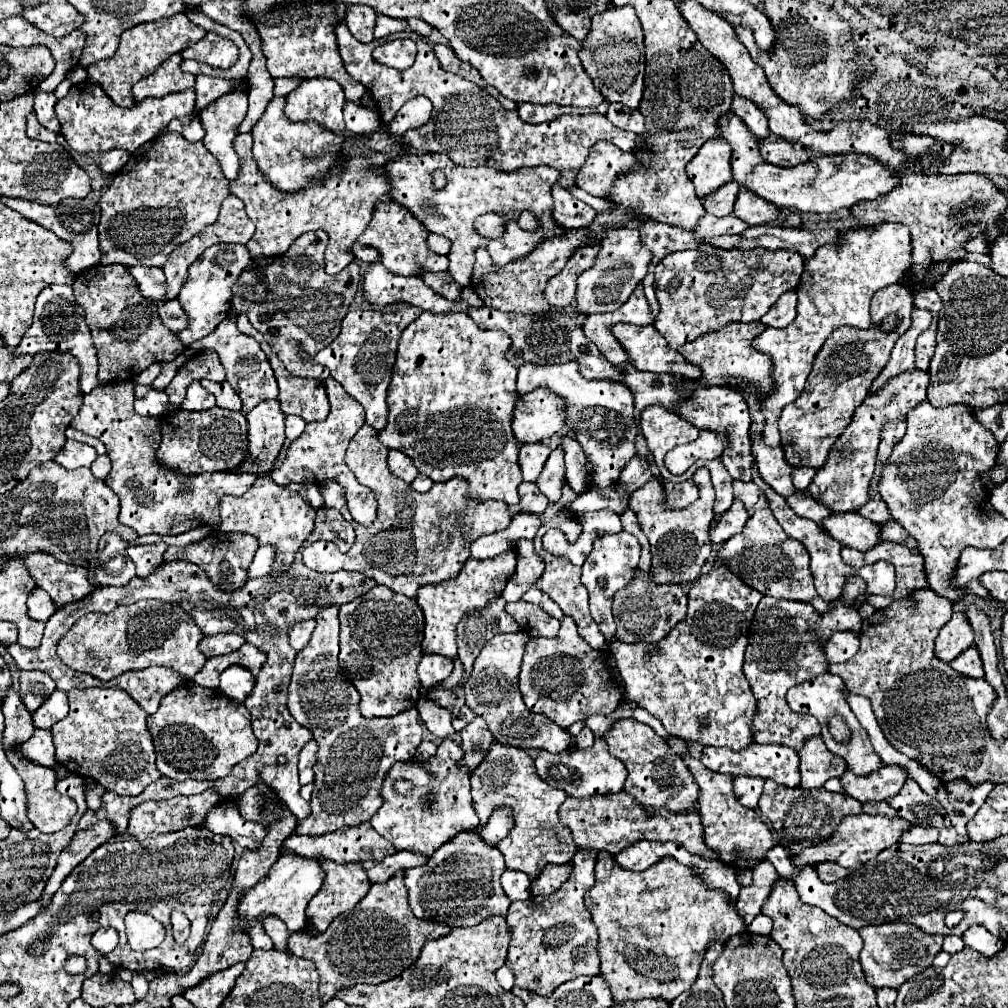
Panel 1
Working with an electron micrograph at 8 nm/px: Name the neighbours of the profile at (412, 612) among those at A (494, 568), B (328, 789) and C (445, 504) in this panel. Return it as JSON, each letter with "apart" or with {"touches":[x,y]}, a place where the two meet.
{"A":{"touches":[423,625]},"B":{"touches":[354,685]},"C":{"touches":[396,591]}}

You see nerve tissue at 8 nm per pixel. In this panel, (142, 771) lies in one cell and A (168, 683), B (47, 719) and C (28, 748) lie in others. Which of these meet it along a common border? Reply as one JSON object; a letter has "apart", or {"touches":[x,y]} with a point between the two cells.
{"A":{"touches":[131,696]},"B":{"touches":[66,714]},"C":{"touches":[54,748]}}

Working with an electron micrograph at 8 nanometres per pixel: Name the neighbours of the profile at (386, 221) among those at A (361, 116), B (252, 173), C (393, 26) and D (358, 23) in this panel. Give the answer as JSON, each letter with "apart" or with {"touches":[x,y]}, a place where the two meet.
{"A":"apart","B":{"touches":[368,222]},"C":"apart","D":"apart"}

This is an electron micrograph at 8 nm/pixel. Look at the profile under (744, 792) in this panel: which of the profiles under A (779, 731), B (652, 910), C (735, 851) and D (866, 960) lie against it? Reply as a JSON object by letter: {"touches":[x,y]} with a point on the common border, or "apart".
{"A":"apart","B":"apart","C":{"touches":[738,799]},"D":"apart"}

